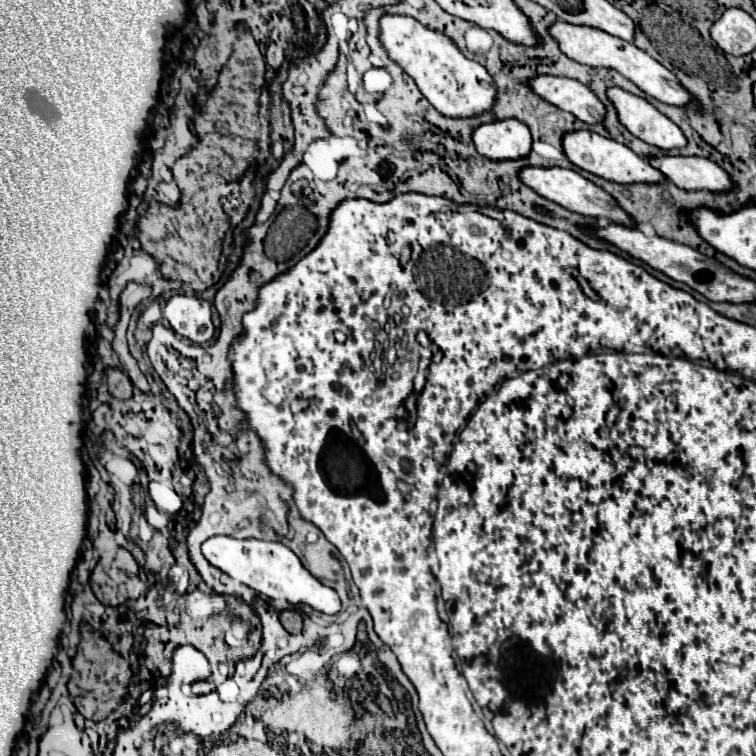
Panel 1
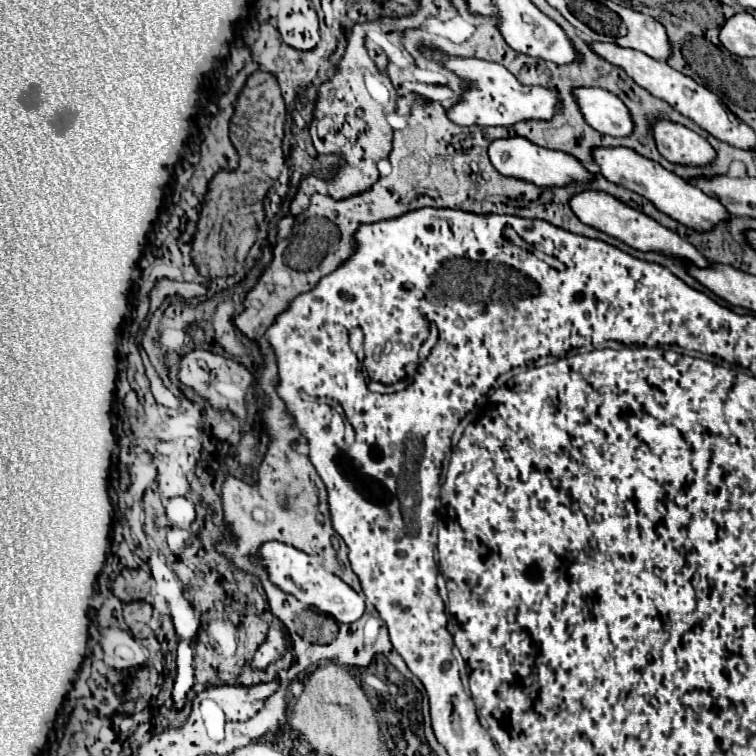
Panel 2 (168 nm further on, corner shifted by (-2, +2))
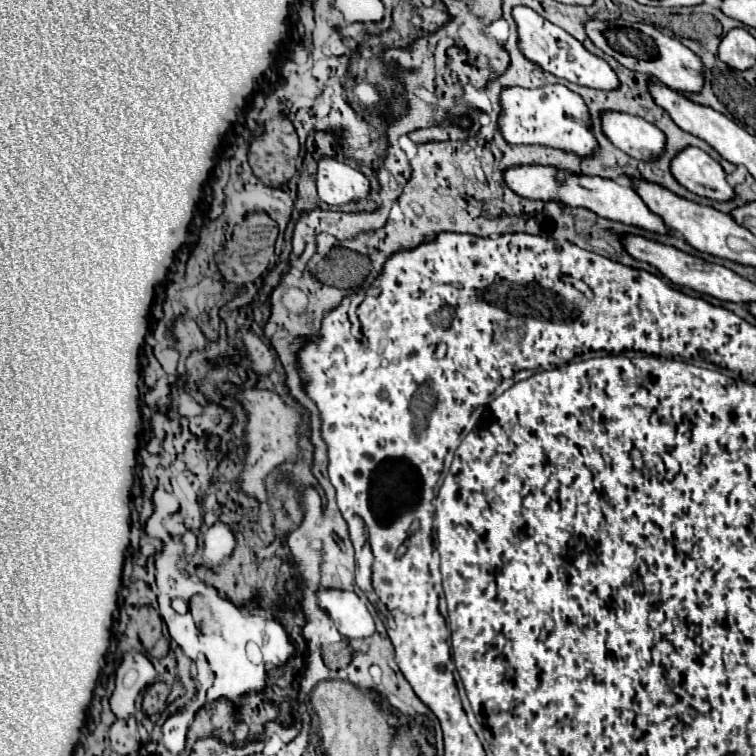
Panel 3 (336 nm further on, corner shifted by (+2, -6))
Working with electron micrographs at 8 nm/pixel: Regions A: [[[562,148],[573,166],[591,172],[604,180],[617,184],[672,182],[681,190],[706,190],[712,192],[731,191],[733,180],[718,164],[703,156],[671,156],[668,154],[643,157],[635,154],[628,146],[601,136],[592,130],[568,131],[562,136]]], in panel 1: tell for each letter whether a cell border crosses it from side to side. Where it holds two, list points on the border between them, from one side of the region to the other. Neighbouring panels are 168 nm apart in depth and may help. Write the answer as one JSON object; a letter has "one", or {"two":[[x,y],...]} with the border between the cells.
{"A":{"two":[[645,157],[655,168],[666,179]]}}

